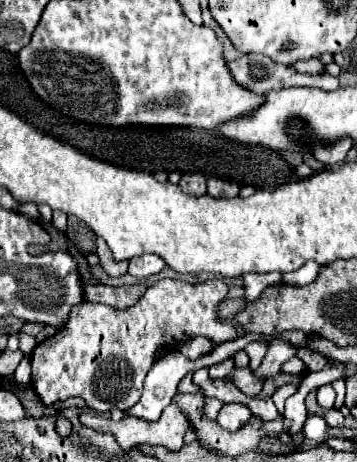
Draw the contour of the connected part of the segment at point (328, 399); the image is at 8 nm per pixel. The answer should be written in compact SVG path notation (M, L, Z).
M330 384L318 387L317 401L323 409L325 410L332 409L335 404L335 399L336 393Z

